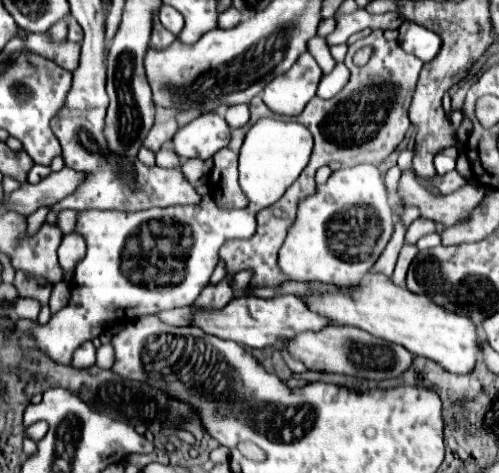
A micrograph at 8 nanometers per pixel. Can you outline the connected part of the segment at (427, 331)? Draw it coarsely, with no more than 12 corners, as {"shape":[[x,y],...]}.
{"shape":[[370,274],[310,296],[334,324],[392,340],[452,374],[480,362],[478,326]]}

